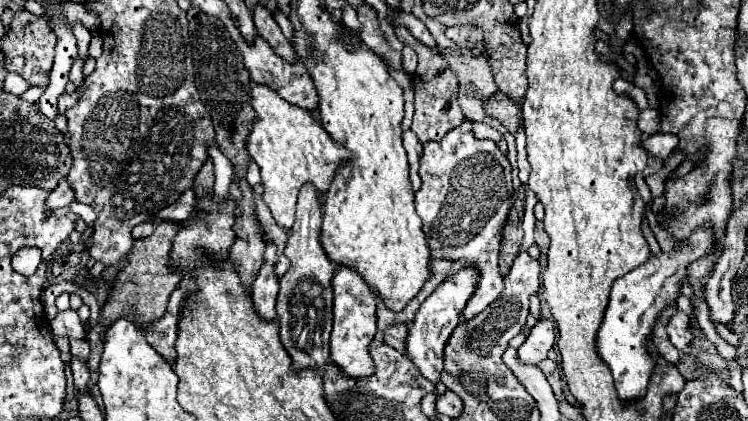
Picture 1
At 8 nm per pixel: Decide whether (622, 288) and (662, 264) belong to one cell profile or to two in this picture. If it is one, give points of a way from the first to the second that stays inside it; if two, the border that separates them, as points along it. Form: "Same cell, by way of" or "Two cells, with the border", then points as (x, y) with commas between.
Same cell, by way of (650, 294)

